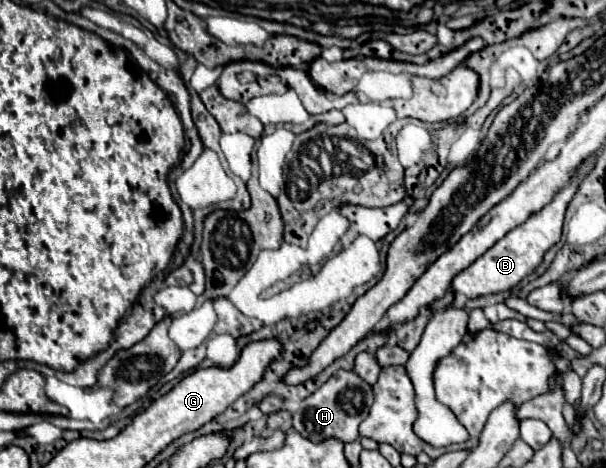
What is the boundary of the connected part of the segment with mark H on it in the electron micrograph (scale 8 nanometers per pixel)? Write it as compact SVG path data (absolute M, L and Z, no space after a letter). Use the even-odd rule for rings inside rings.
M337 371L323 383L313 395L297 405L293 411L293 429L301 433L305 439L319 443L323 439L339 439L343 443L351 443L359 439L357 427L367 417L373 405L373 389L365 381L359 381L353 371Z

